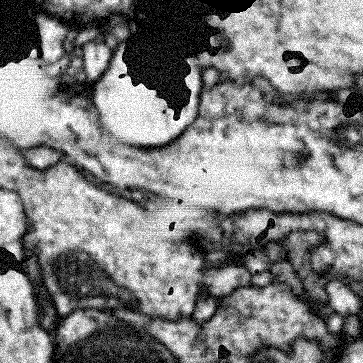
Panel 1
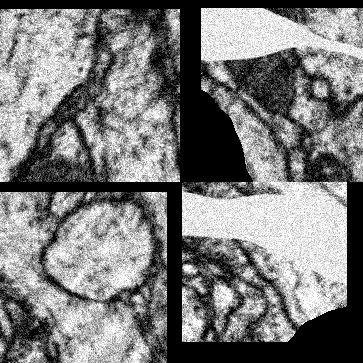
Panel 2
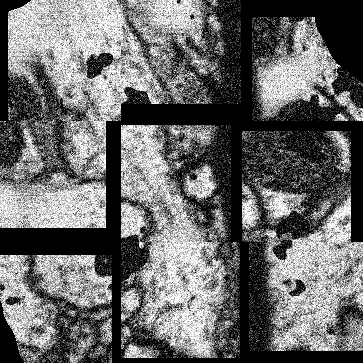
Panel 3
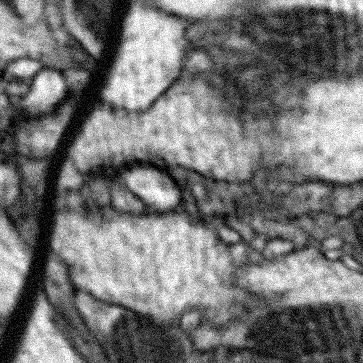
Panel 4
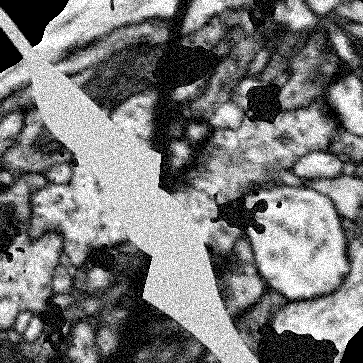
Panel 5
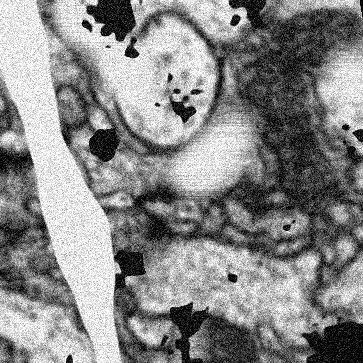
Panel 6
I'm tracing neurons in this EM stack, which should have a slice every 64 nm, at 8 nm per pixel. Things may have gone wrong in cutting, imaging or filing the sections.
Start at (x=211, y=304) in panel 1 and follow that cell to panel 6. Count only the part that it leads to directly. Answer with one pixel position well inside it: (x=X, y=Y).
(x=270, y=343)

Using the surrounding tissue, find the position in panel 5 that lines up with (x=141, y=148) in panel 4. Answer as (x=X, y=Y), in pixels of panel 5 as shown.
(x=200, y=179)

